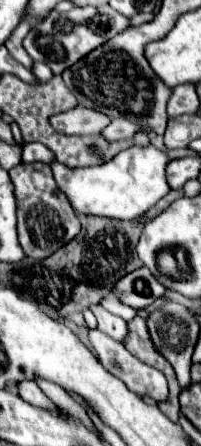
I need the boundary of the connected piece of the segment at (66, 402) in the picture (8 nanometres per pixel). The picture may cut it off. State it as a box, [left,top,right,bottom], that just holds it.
[38,380,94,426]

